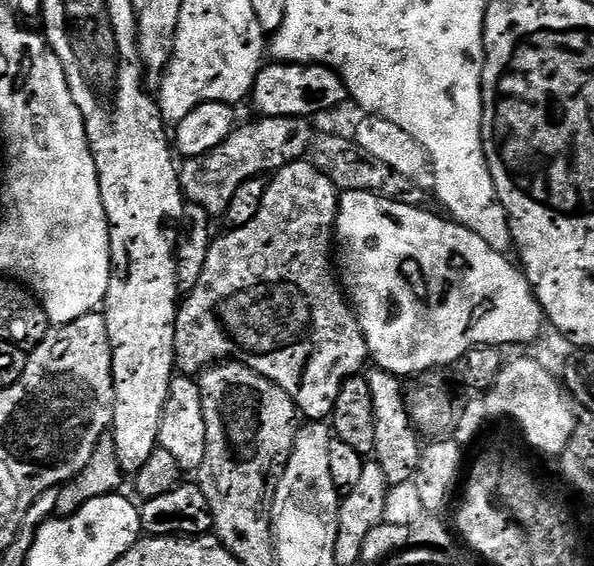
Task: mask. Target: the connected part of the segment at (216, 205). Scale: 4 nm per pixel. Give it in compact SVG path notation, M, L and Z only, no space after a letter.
M259 117L257 121L250 122L247 126L239 125L220 145L212 148L212 152L208 152L204 156L187 158L181 163L182 193L193 205L204 208L212 216L225 215L232 195L235 194L236 188L240 188L240 184L244 184L244 180L277 172L288 164L303 161L311 153L316 137L316 130L310 127L311 119Z

